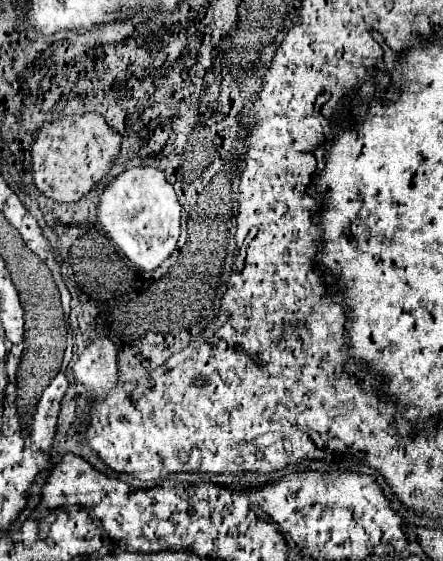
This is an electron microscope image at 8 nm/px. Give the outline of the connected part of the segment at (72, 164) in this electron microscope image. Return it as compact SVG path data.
M97 114L63 116L45 122L35 134L31 146L31 168L35 186L51 200L77 202L85 196L103 176L107 176L111 162L117 158L121 138Z

